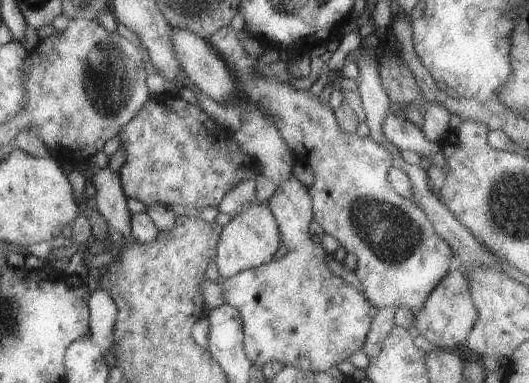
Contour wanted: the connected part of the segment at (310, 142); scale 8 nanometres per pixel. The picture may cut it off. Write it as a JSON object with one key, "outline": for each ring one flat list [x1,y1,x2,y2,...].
{"outline":[[230,25,215,31,206,43,224,61,231,76,236,75,237,87,241,96,250,97,260,107,274,117,274,125,280,137,287,142,288,147,296,147,302,151,300,161,310,166,313,173,313,182,306,186,311,199,311,214,321,227,323,233,330,235,338,241,346,253,356,256,356,267,353,269,354,277,362,286,362,296,375,308,407,307,412,314,420,311,425,297,436,287,436,284,453,267,453,251,451,247,435,234,432,224,424,212,415,205,410,198,398,195,386,179,388,168,391,165,391,155,368,136,361,138,354,132,342,131,336,123,335,115,328,103,322,104,319,95,310,96,309,91,295,91,287,83,275,83,270,79,256,77,252,73,252,66,256,60,249,56,236,38,237,32]]}

